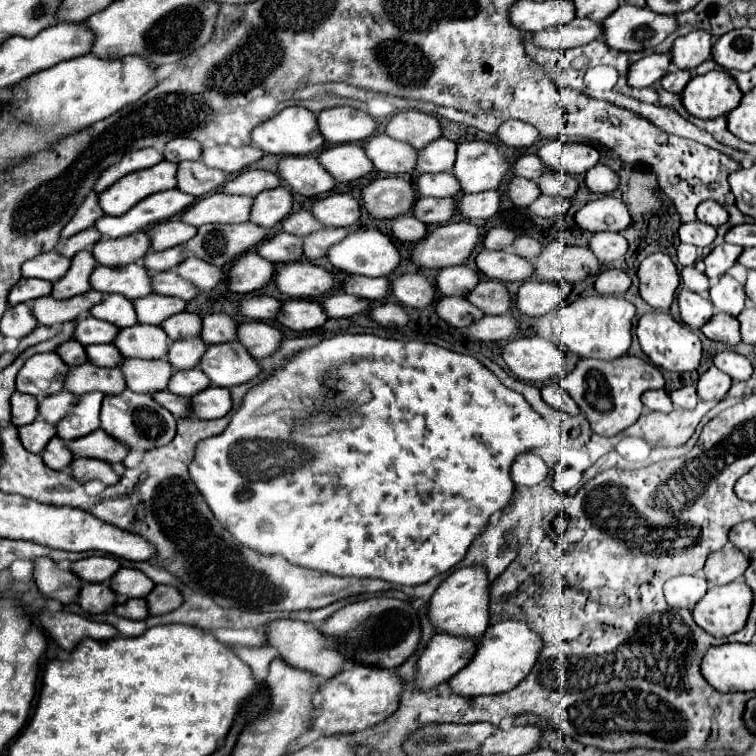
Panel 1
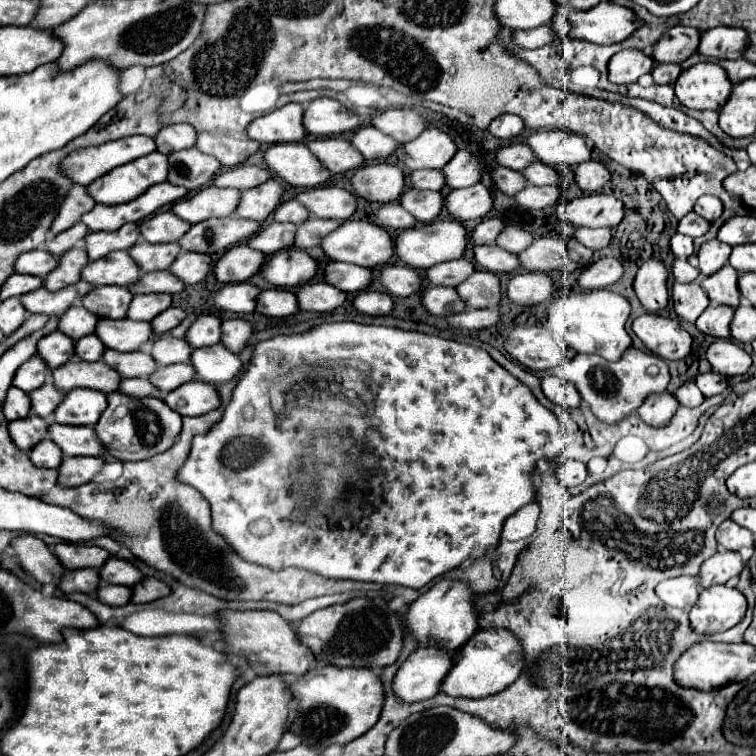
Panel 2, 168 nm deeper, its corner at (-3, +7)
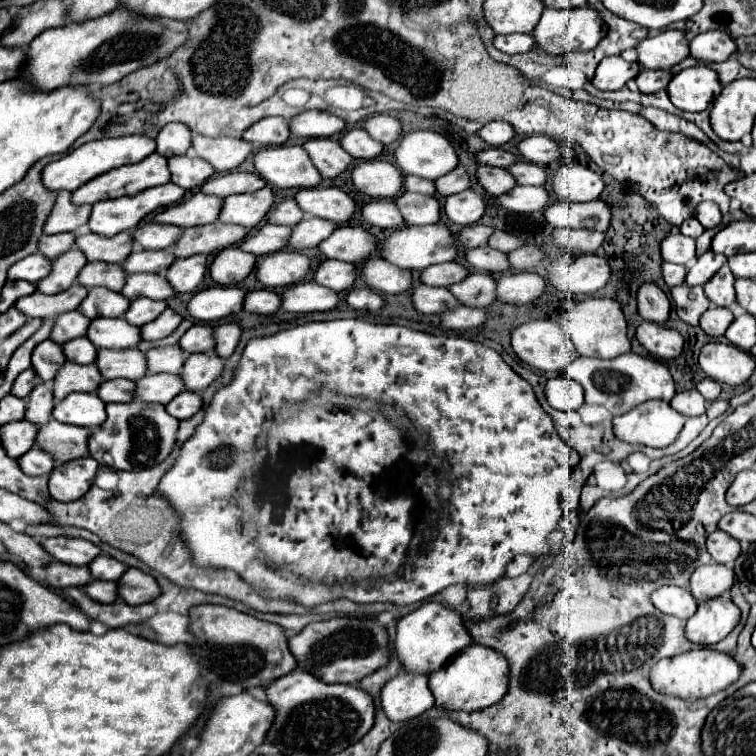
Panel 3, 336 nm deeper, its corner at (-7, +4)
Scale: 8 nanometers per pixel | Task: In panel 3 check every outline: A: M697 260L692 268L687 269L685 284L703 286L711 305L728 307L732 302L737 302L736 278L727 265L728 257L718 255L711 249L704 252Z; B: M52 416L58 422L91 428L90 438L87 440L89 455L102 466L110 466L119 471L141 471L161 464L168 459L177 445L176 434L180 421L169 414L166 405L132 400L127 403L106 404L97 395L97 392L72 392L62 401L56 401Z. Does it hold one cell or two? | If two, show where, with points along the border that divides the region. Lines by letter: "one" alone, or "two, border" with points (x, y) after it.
A: two, border (726, 265), (722, 265), (702, 285)
B: two, border (106, 404), (104, 406), (105, 419), (100, 425), (92, 429)

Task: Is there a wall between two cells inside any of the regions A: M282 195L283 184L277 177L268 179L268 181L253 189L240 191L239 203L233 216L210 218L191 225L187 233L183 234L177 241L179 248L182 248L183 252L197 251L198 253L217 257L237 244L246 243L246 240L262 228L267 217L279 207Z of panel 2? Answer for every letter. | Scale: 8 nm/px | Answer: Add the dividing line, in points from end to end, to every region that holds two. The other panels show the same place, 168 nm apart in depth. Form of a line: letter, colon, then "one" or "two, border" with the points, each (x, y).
A: two, border (233, 215), (250, 218), (262, 224)

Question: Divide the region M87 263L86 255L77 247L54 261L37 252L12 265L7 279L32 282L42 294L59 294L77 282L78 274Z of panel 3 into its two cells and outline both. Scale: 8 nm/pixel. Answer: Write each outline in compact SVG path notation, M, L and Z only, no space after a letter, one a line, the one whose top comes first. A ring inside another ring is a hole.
M75 247L61 254L51 263L50 274L35 284L37 291L42 294L59 294L59 292L68 290L74 282L77 282L78 274L86 266L88 260L86 255Z
M37 252L22 258L22 260L12 265L8 269L7 279L27 280L35 285L39 280L46 278L50 274L51 268L51 260L46 259L46 256Z

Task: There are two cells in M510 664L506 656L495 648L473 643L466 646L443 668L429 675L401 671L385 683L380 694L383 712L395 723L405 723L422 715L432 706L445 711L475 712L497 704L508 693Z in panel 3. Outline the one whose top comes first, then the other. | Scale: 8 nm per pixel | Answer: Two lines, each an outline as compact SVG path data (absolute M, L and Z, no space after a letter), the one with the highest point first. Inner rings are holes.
M473 643L466 646L443 668L429 674L428 686L434 695L437 709L475 712L497 704L508 693L510 664L506 656L495 648Z
M409 671L394 674L393 678L385 683L380 694L381 706L387 719L395 723L405 723L405 721L416 718L435 706L434 695L432 695L428 683L429 675Z

